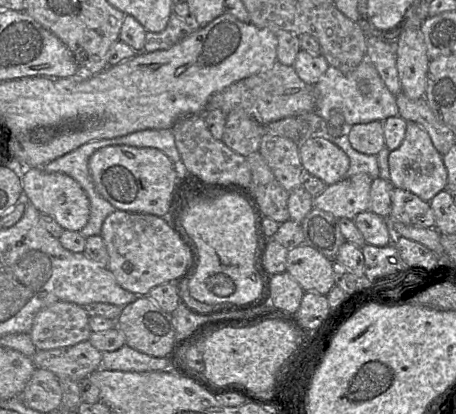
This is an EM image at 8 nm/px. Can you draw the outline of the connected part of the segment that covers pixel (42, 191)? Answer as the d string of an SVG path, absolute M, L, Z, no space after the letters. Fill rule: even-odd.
M35 167L25 168L21 180L23 198L34 205L40 214L49 215L64 230L79 232L87 224L90 202L82 187L72 177L60 172L49 173L42 167Z

